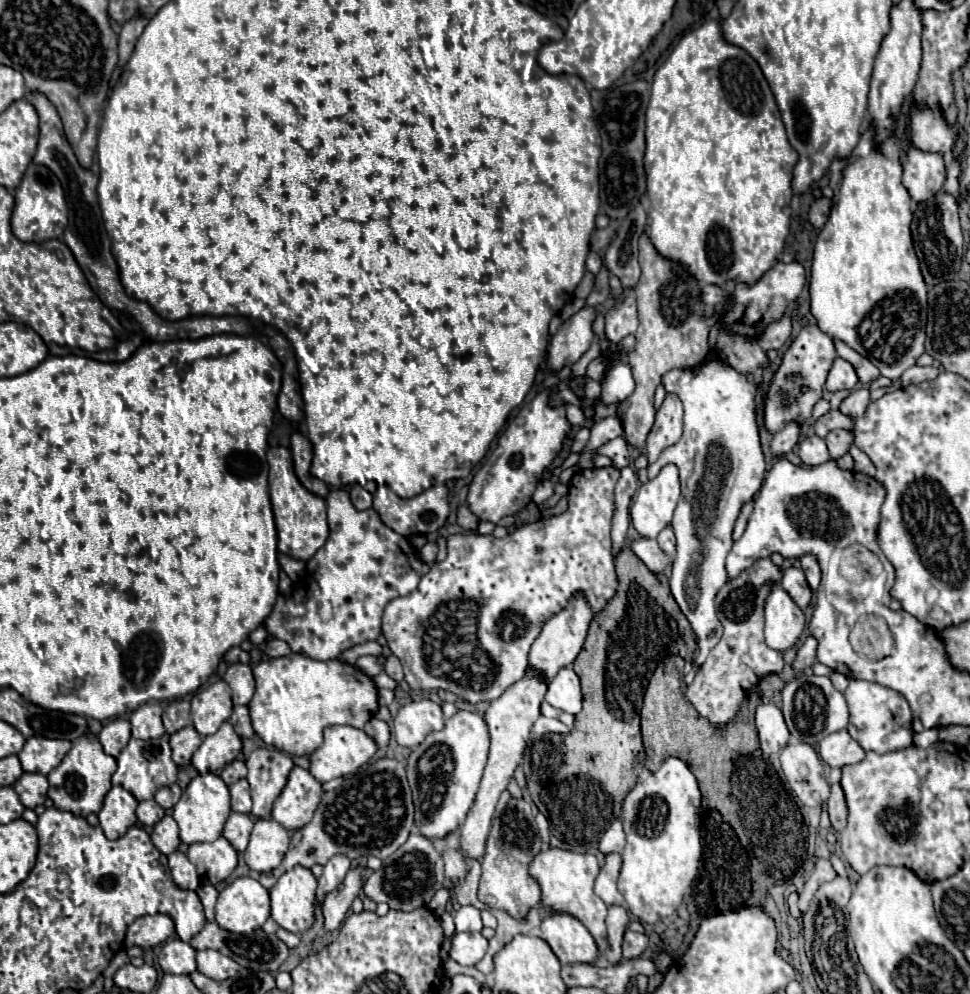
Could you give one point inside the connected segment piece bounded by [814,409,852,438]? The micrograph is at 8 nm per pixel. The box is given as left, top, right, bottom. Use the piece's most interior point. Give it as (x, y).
(831, 420)

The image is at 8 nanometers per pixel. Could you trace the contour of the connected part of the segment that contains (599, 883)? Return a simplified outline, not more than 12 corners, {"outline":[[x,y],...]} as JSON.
{"outline":[[608,854],[594,890],[606,902],[624,906],[616,888],[620,854]]}

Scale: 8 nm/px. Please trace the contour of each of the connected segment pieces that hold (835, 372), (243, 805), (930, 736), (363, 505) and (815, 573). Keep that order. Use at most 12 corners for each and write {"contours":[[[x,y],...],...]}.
{"contours":[[[836,358],[826,390],[852,390],[858,376],[850,362]],[[246,778],[230,786],[232,810],[250,814],[252,800]],[[936,728],[914,734],[918,748],[938,742]],[[360,486],[350,488],[352,502],[358,510],[372,508],[372,496]],[[814,554],[800,558],[810,588],[820,584],[820,566]]]}

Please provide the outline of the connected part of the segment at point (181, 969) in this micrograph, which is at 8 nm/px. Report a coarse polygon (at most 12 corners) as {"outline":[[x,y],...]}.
{"outline":[[180,938],[162,946],[158,964],[170,974],[192,974],[196,950]]}

